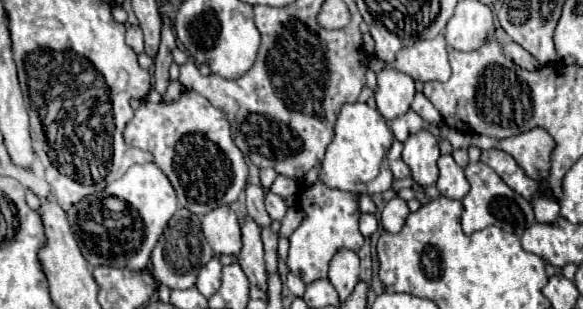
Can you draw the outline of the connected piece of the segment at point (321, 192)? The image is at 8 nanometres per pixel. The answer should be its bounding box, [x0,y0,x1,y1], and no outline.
[285,181,363,285]

